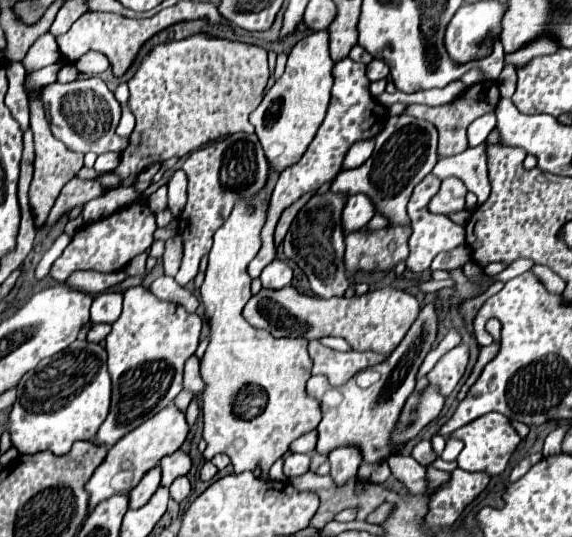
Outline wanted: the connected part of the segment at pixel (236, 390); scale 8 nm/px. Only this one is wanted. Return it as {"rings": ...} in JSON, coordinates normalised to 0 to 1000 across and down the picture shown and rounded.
{"rings":[[[465,356],[444,371],[441,393],[434,378],[423,374],[409,385],[399,412],[374,434],[374,456],[367,467],[367,486],[360,501],[360,520],[350,534],[350,553],[357,568],[357,587],[367,601],[367,639],[350,672],[350,698],[357,709],[353,728],[353,773],[357,773],[357,821],[364,825],[357,851],[371,855],[378,844],[395,844],[409,866],[409,881],[444,877],[455,870],[453,890],[469,892],[469,877],[483,855],[500,844],[500,832],[528,806],[552,799],[563,780],[552,743],[535,736],[535,709],[542,706],[545,669],[538,661],[538,635],[531,628],[476,628],[458,613],[444,613],[427,590],[423,572],[437,557],[437,512],[430,505],[434,490],[448,479],[455,464],[455,426],[465,408]]]}

